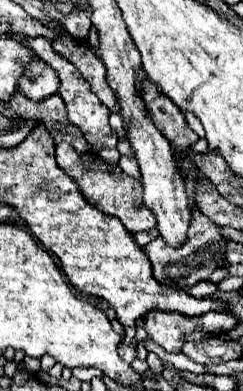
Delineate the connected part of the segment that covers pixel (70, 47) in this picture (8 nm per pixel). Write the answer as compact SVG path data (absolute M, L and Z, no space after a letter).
M58 38L52 42L54 50L58 54L62 54L64 58L68 58L80 72L82 76L86 78L86 82L92 86L94 94L110 108L110 112L116 112L120 114L120 106L116 102L116 96L112 92L112 88L108 86L108 80L106 80L106 68L102 64L102 60L86 46L86 44L80 44L80 42L72 42L72 38Z

